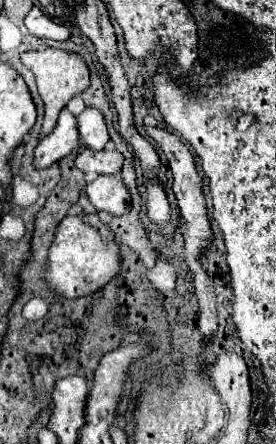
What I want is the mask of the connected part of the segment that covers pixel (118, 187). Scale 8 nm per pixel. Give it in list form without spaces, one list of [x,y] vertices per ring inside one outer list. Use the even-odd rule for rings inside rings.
[[[106,175],[96,177],[92,183],[86,185],[86,195],[96,211],[106,211],[110,215],[124,215],[130,211],[130,193],[122,183],[120,175]]]

